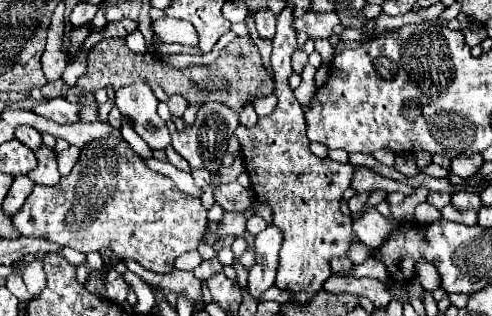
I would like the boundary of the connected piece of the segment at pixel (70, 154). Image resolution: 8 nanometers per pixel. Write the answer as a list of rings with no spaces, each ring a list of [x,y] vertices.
[[[69,147],[69,149],[61,151],[61,153],[57,153],[59,173],[61,173],[63,177],[67,177],[67,175],[71,173],[73,165],[75,165],[75,163],[77,163],[77,159],[79,159],[79,153],[81,153],[81,149],[79,149],[79,147]]]

